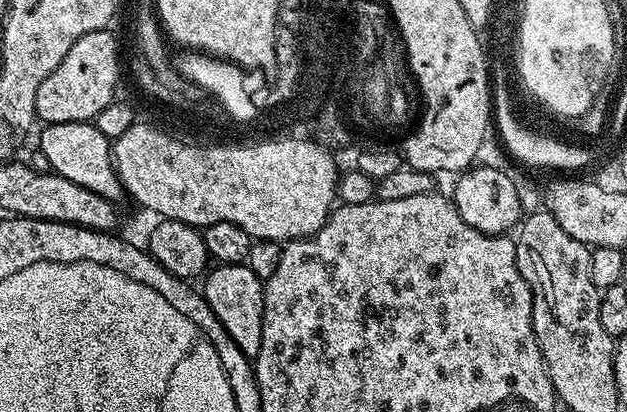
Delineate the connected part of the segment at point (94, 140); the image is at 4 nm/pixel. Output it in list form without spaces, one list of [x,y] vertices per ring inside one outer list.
[[[80,120],[66,124],[45,124],[42,127],[39,151],[47,154],[47,162],[51,162],[57,175],[99,194],[114,202],[123,196],[121,179],[113,169],[111,142],[103,134],[99,134],[96,123]]]

